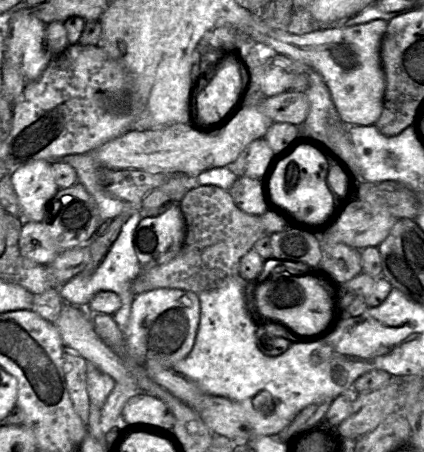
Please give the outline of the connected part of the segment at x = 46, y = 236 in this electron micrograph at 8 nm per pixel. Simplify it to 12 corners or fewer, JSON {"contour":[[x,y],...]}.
{"contour":[[24,221],[19,250],[49,266],[60,253],[46,225]]}

